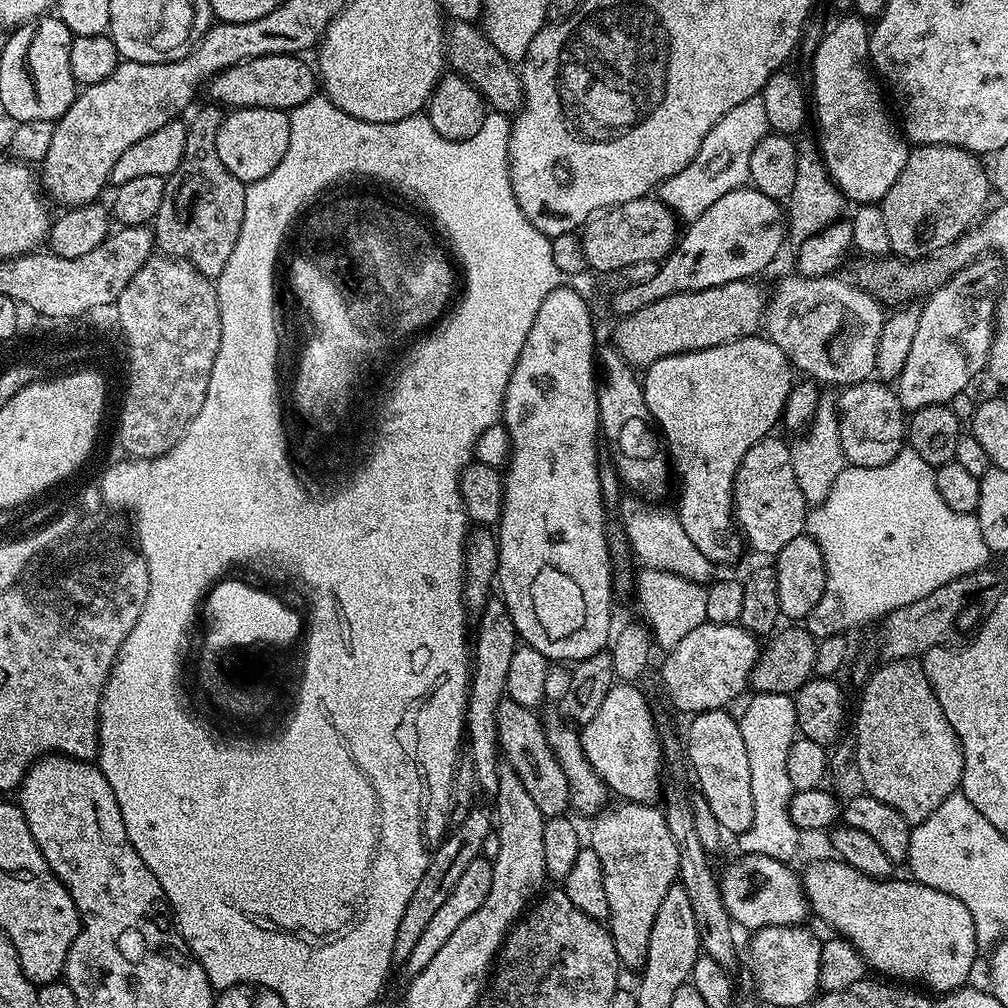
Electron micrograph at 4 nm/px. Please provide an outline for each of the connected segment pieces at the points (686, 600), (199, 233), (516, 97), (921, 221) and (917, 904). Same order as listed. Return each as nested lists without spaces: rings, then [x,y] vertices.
[[[643,567],[640,571],[642,572],[636,580],[638,600],[655,645],[667,652],[686,638],[691,630],[707,623],[706,590],[699,583],[669,571],[648,567]]]
[[[212,102],[205,105],[205,108],[195,109],[196,117],[188,124],[186,150],[182,150],[182,162],[178,162],[178,170],[165,179],[162,206],[158,206],[154,221],[154,244],[163,255],[190,262],[202,275],[215,278],[222,274],[238,242],[238,230],[242,230],[242,214],[246,210],[246,185],[234,178],[234,174],[222,166],[222,158],[218,158],[218,130],[224,121],[225,109]]]
[[[452,20],[446,28],[446,60],[451,71],[457,76],[462,76],[470,81],[480,92],[480,97],[491,111],[515,114],[524,104],[524,84],[520,81],[517,65],[510,63],[490,42],[490,38],[475,23],[467,24],[461,20]]]
[[[921,144],[909,151],[906,166],[902,166],[902,174],[898,174],[894,186],[890,186],[879,203],[882,218],[886,218],[886,234],[890,234],[890,246],[897,257],[905,261],[926,260],[950,247],[977,223],[978,217],[985,211],[988,192],[990,196],[990,176],[985,165],[984,168],[980,165],[980,160],[979,155],[965,148],[945,144]]]
[[[839,858],[831,859],[816,860],[802,872],[808,907],[814,916],[825,920],[836,931],[833,933],[839,934],[855,946],[871,971],[873,968],[874,971],[881,972],[876,973],[881,977],[891,978],[896,982],[907,982],[932,994],[954,992],[969,983],[968,975],[971,974],[978,955],[974,918],[970,918],[970,910],[966,910],[966,906],[962,906],[958,898],[942,894],[942,890],[934,890],[911,878],[875,880],[854,870],[854,866],[845,864]]]

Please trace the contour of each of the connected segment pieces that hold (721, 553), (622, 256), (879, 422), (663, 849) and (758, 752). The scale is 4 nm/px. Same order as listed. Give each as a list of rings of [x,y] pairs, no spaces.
[[[757,334],[755,336],[743,336],[741,340],[731,340],[718,346],[710,346],[706,350],[683,352],[682,354],[674,354],[666,358],[658,358],[658,362],[647,365],[643,372],[642,387],[646,410],[652,416],[663,443],[664,440],[668,443],[668,452],[672,455],[673,462],[676,463],[677,474],[680,475],[680,501],[677,502],[674,508],[678,513],[682,527],[686,530],[687,537],[702,550],[702,554],[709,560],[713,562],[732,560],[739,554],[740,548],[742,549],[742,540],[738,535],[737,529],[734,527],[734,517],[732,515],[732,487],[734,486],[736,471],[746,454],[746,450],[750,450],[750,446],[754,446],[754,442],[758,442],[762,437],[769,435],[775,429],[772,428],[775,424],[779,425],[781,423],[784,407],[794,383],[794,369],[789,364],[786,354],[782,354],[782,350],[778,350],[778,346],[771,338],[764,334]]]
[[[652,194],[597,212],[579,233],[582,250],[586,250],[589,269],[598,274],[598,272],[616,272],[619,268],[632,268],[635,264],[648,264],[651,260],[663,261],[664,257],[676,247],[678,239],[676,224],[678,224],[677,215]]]
[[[871,380],[847,385],[839,392],[836,405],[845,461],[857,468],[873,468],[892,461],[904,447],[906,436],[906,414],[895,389],[883,381]]]
[[[651,803],[614,804],[605,807],[593,819],[597,820],[592,824],[590,846],[594,854],[598,854],[598,862],[602,862],[606,902],[610,902],[606,927],[612,934],[616,956],[625,969],[640,970],[644,967],[654,914],[658,914],[658,906],[662,906],[666,890],[677,883],[680,855],[670,834],[670,826],[666,826],[666,818],[659,807]]]
[[[759,693],[752,696],[748,709],[739,713],[742,742],[746,742],[746,758],[750,758],[750,766],[746,769],[746,779],[750,786],[750,794],[754,794],[754,822],[748,832],[739,833],[739,851],[744,854],[762,854],[766,858],[774,858],[785,862],[792,862],[796,851],[800,848],[802,833],[790,822],[788,803],[793,794],[790,774],[786,774],[786,757],[790,754],[790,746],[798,738],[796,726],[796,702],[791,695],[778,693]]]

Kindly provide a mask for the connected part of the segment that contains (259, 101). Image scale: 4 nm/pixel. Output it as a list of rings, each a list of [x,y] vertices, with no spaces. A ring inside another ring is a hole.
[[[274,54],[273,56],[254,58],[253,60],[244,60],[241,64],[230,66],[224,72],[217,72],[208,81],[206,85],[207,92],[209,101],[215,102],[220,106],[227,106],[232,110],[237,108],[283,108],[291,110],[302,106],[302,102],[306,102],[311,96],[317,95],[318,76],[314,71],[313,65],[309,61],[307,64],[304,58],[299,55],[283,56],[282,54]]]

